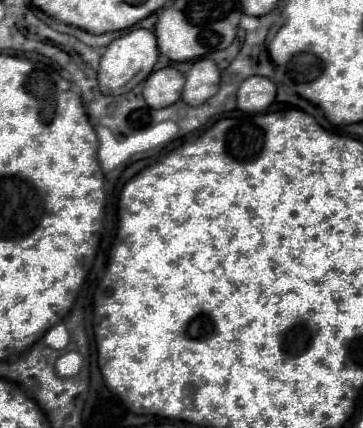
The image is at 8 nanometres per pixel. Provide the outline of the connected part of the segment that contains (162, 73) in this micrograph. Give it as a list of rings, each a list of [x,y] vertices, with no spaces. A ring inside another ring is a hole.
[[[173,66],[155,70],[143,84],[143,98],[151,108],[165,108],[181,98],[185,78]]]

